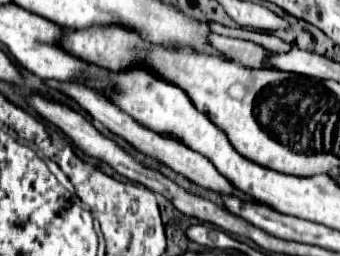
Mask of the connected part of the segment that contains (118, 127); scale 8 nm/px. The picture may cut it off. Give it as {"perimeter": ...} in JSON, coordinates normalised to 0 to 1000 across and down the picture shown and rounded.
{"perimeter":[[[135,313],[135,328],[147,336],[147,344],[159,344],[159,352],[171,352],[171,359],[182,359],[182,367],[194,367],[200,383],[212,383],[218,398],[229,398],[235,406],[235,422],[247,422],[276,469],[288,469],[312,508],[324,508],[335,531],[353,531],[353,539],[365,539],[382,570],[394,570],[406,594],[418,594],[418,602],[429,602],[429,609],[447,609],[447,617],[459,617],[465,633],[476,633],[482,648],[494,648],[494,656],[506,656],[512,672],[524,672],[524,680],[535,680],[541,695],[553,695],[559,711],[571,711],[571,719],[582,719],[582,727],[594,727],[594,734],[606,734],[606,742],[624,742],[624,750],[641,750],[641,758],[682,758],[682,766],[694,766],[694,773],[712,773],[712,781],[724,781],[724,789],[741,789],[747,773],[735,766],[735,758],[718,758],[712,742],[700,742],[700,734],[688,734],[682,719],[676,719],[676,703],[671,695],[659,695],[635,656],[629,656],[629,641],[606,617],[606,609],[594,609],[594,602],[582,602],[582,594],[571,594],[571,586],[559,586],[553,570],[541,570],[541,563],[524,563],[518,547],[488,547],[488,539],[476,539],[476,531],[465,531],[459,516],[447,516],[447,508],[435,508],[429,492],[418,492],[418,484],[406,484],[400,469],[388,469],[371,438],[359,438],[359,430],[347,430],[347,414],[335,414],[335,398],[324,398],[312,375],[300,375],[294,359],[282,359],[282,352],[265,352],[259,336],[247,336],[247,328],[229,328],[229,320],[171,320],[171,313]]]}

